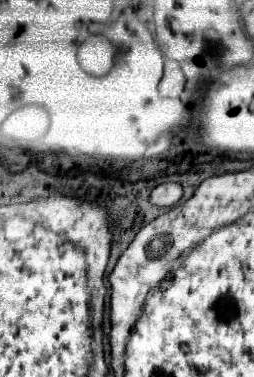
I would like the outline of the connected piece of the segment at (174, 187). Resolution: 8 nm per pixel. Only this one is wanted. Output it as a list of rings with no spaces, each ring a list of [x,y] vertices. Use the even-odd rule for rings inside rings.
[[[164,182],[158,184],[152,192],[150,192],[150,202],[154,206],[160,208],[172,208],[174,204],[178,204],[178,200],[182,198],[182,186],[176,182]]]

